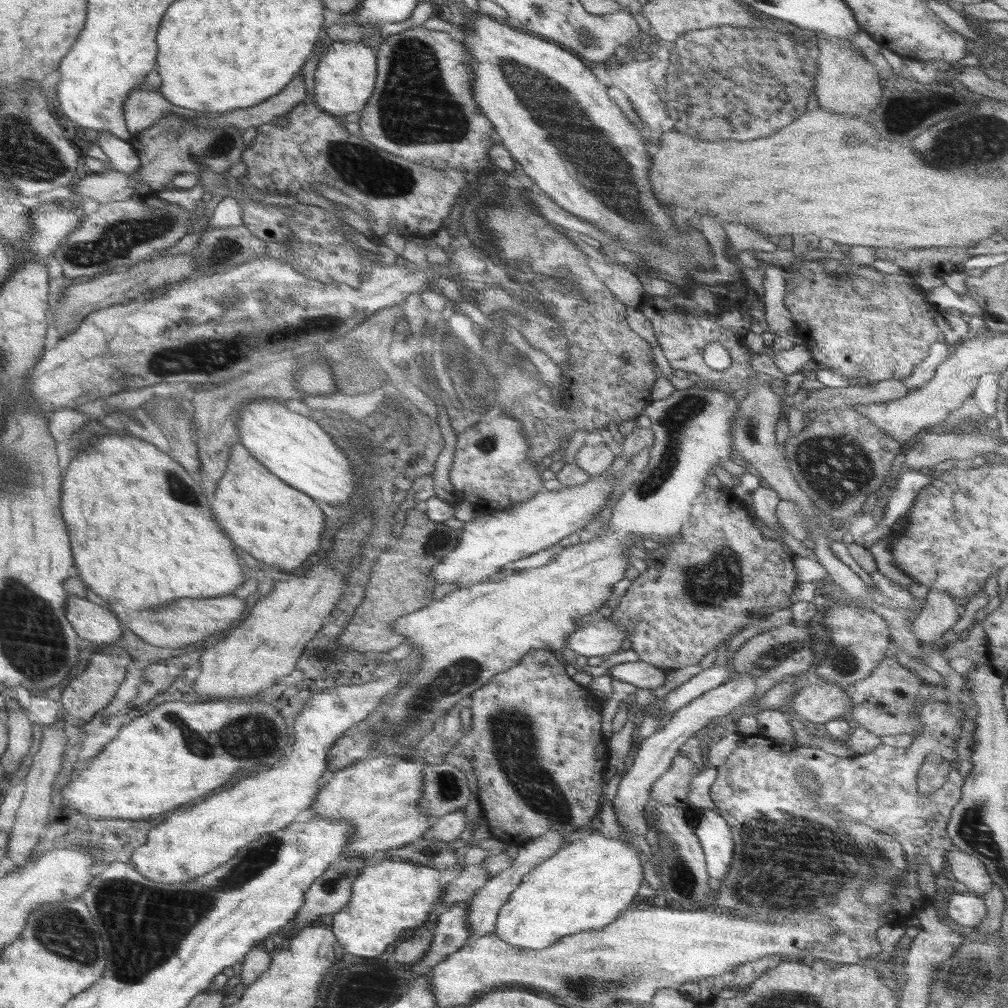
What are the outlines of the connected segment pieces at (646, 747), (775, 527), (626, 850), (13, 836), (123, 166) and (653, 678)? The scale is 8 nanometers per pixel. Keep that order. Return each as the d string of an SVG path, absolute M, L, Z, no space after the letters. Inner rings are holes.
M738 674L734 679L722 683L720 686L705 692L695 698L690 704L680 708L673 714L670 724L654 734L639 741L636 747L636 757L632 766L620 780L617 794L612 800L614 814L619 826L628 834L648 834L646 808L649 806L652 785L671 765L672 759L678 755L680 746L684 744L695 732L710 724L714 718L728 716L729 713L744 704L756 692L756 683L753 676Z
M762 485L753 490L751 494L754 500L753 516L767 526L769 534L781 539L781 535L778 532L789 533L781 527L781 524L778 524L776 518L777 506L781 501L778 493L770 487Z
M587 830L585 837L572 841L568 847L558 850L554 856L523 876L522 882L512 891L506 904L500 907L494 933L512 946L540 950L563 936L605 928L634 902L643 878L639 855L628 843L604 837L600 830Z
M60 713L58 720L51 725L45 725L42 731L42 738L38 752L32 757L32 764L27 772L25 779L25 793L16 812L16 820L12 828L8 830L9 839L7 841L8 850L5 862L12 862L12 870L27 864L32 858L32 850L40 841L46 825L50 821L50 811L52 808L50 798L52 798L52 783L59 774L62 765L67 737L63 729L63 718Z
M101 131L98 136L100 138L96 140L96 144L108 156L109 168L113 172L132 174L137 171L141 162L130 143L108 131Z
M644 661L626 662L610 668L611 678L633 684L638 689L657 689L666 680L665 670L656 668Z

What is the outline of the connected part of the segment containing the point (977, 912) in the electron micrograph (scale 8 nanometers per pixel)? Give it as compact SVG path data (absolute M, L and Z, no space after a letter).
M954 892L949 896L948 918L959 928L970 931L978 926L987 915L983 898L972 892Z

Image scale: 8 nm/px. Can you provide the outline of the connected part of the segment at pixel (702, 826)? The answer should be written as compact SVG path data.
M701 808L695 833L703 848L707 873L714 878L722 878L734 854L733 836L726 819L712 809Z

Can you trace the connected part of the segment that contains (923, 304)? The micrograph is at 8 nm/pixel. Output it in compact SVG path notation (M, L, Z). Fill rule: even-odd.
M823 258L804 261L801 274L800 283L791 284L788 273L783 298L784 306L794 319L796 335L802 338L811 358L846 378L859 377L867 383L906 378L930 354L934 343L945 342L945 336L934 319L940 311L928 302L928 291L920 288L909 273L884 274L872 265L866 267L848 262L848 258ZM790 285L794 285L796 290L789 290Z

